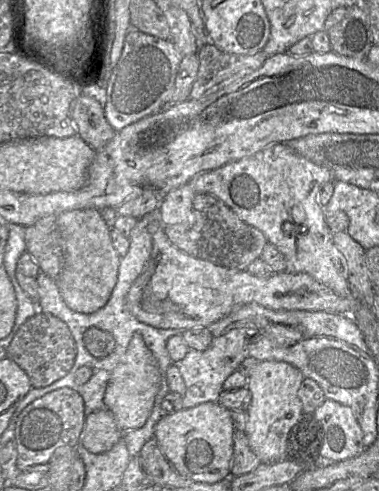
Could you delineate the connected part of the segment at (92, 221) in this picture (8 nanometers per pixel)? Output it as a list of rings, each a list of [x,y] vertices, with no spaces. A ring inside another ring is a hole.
[[[80,209],[66,211],[58,215],[57,225],[63,241],[64,258],[61,272],[55,279],[59,292],[72,311],[91,314],[102,308],[109,300],[116,285],[120,256],[115,251],[110,229],[97,209]]]

